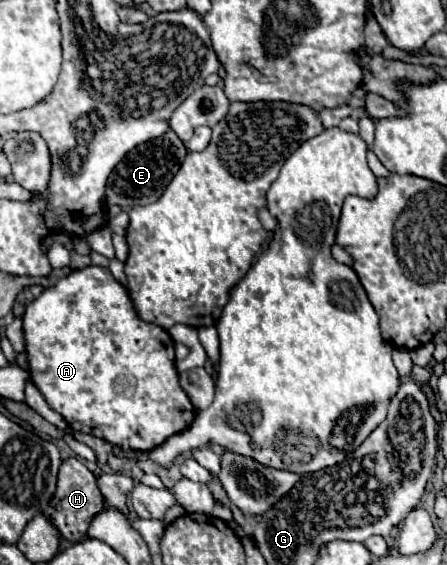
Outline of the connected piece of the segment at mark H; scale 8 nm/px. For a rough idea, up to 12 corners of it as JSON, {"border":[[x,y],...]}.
{"border":[[75,458],[61,464],[45,514],[69,542],[85,538],[101,510],[95,476]]}

